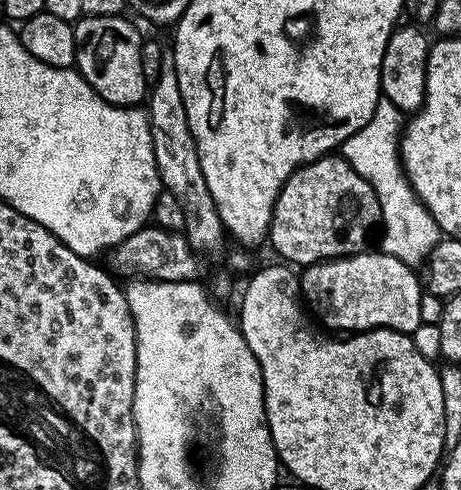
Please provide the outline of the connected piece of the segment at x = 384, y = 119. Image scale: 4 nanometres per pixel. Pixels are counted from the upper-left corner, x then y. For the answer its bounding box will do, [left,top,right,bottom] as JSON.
[339,97,443,269]

